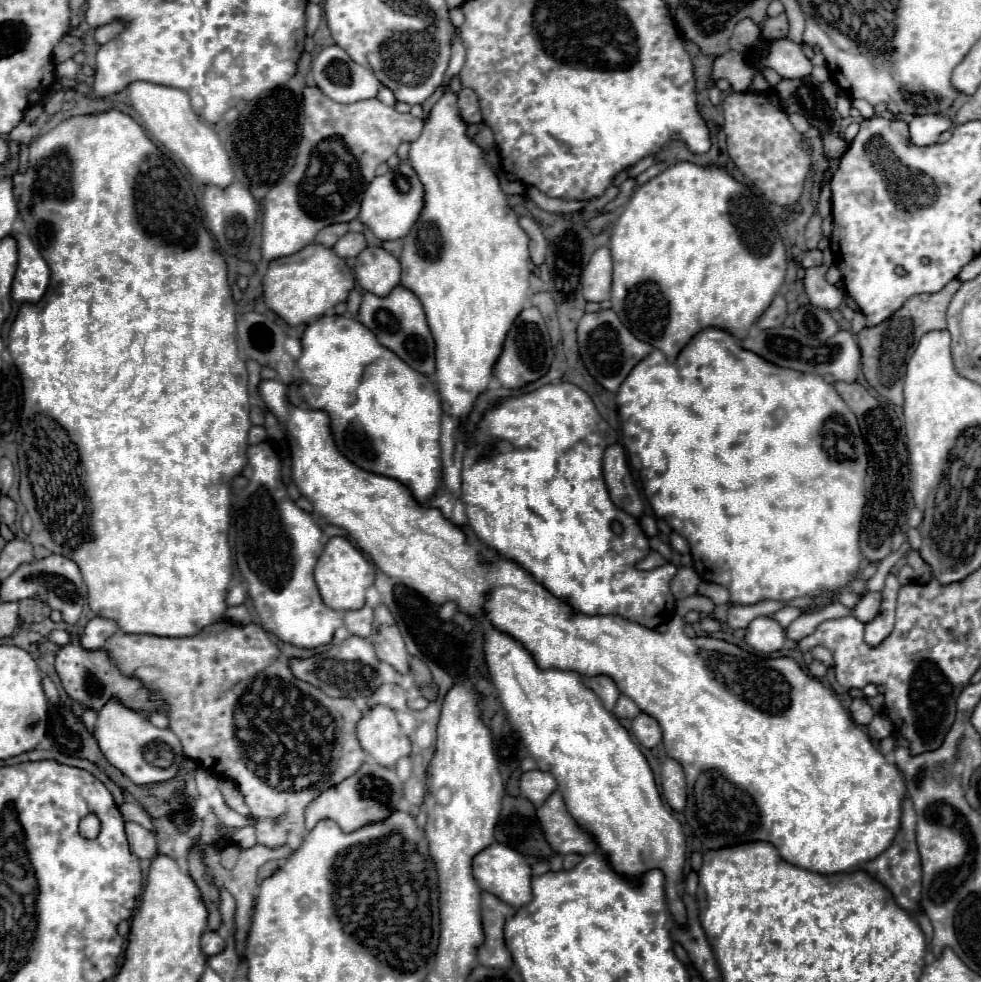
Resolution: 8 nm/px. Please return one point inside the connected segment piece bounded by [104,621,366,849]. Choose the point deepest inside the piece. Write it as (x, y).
(282, 741)

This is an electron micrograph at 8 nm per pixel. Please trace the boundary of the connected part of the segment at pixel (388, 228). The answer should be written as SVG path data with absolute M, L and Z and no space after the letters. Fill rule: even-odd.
M400 163L398 167L390 169L386 175L382 177L374 177L374 181L368 185L362 205L360 205L360 215L358 219L380 239L380 241L394 241L394 239L402 239L408 235L410 227L414 227L414 223L418 221L418 215L422 213L422 183L416 175L416 171L410 167L410 163ZM402 175L408 179L410 183L410 191L402 193L396 185L396 177Z

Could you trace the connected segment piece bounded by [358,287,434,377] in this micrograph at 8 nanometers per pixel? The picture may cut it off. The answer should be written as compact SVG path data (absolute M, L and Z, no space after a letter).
M396 287L388 297L376 297L374 293L364 293L358 321L366 325L384 347L394 351L412 369L428 377L434 375L434 339L428 329L420 299L412 291L404 287Z

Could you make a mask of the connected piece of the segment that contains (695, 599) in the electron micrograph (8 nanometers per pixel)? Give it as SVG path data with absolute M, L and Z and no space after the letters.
M690 595L686 599L676 601L676 613L678 615L684 615L688 611L698 611L702 615L712 615L714 603L710 599L706 599L706 597L700 597L700 595Z

